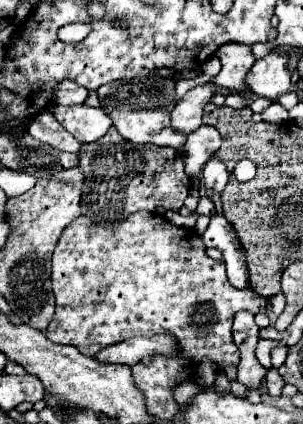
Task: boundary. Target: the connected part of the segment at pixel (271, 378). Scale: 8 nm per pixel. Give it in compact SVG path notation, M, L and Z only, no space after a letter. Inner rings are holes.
M271 367L267 370L265 385L267 385L267 389L269 389L271 395L281 395L281 387L283 387L285 383L283 383L283 379L278 373L278 369Z

